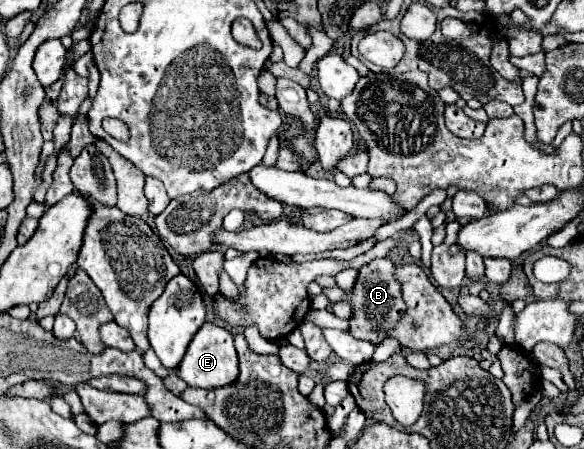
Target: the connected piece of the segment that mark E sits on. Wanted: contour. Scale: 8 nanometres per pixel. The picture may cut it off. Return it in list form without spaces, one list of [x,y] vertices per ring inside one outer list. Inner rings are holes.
[[[207,321],[201,331],[197,331],[197,335],[193,337],[193,341],[187,347],[185,357],[181,359],[181,363],[175,369],[177,377],[181,377],[189,387],[203,387],[203,389],[213,389],[213,387],[223,387],[233,383],[233,379],[237,379],[237,353],[233,347],[233,335]]]

